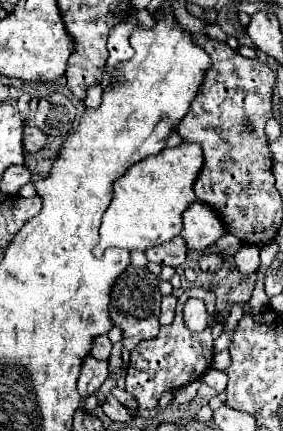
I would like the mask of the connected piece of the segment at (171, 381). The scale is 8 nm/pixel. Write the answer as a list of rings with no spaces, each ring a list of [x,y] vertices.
[[[189,288],[185,290],[179,300],[177,300],[175,320],[169,326],[161,326],[159,336],[151,340],[141,340],[139,346],[131,352],[131,362],[127,368],[127,382],[125,382],[125,392],[131,394],[139,408],[155,408],[157,400],[161,398],[163,392],[175,392],[177,388],[199,380],[211,366],[211,354],[213,354],[213,336],[211,336],[211,326],[207,326],[203,332],[192,333],[183,321],[183,304],[189,298],[201,298],[207,306],[207,312],[215,312],[215,292],[205,290],[205,288]]]

